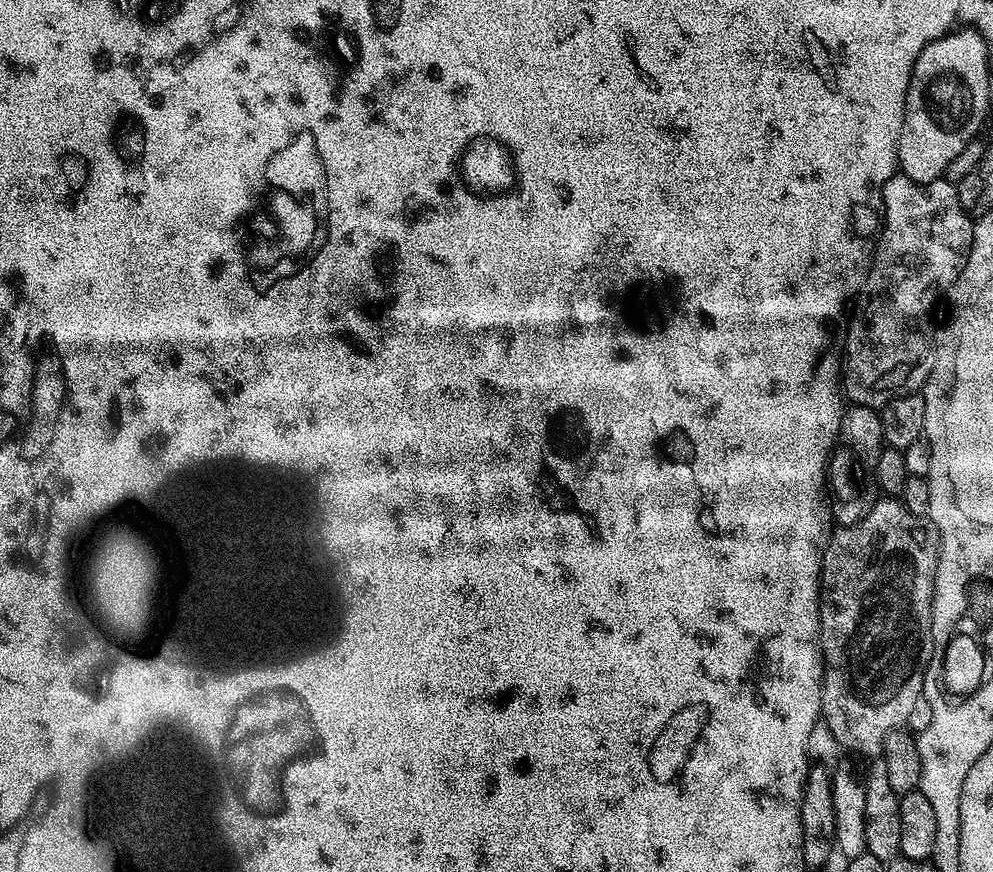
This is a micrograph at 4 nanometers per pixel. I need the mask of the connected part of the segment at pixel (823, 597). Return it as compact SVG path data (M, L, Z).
M880 498L877 499L876 505L870 510L870 514L866 514L866 518L862 518L853 524L845 524L837 527L835 531L829 535L824 546L824 567L820 570L820 654L822 663L824 665L824 674L820 678L820 715L822 717L823 727L828 727L828 732L837 740L838 743L848 746L852 752L857 752L858 755L864 756L863 758L871 758L873 756L882 756L884 754L884 739L890 730L907 725L908 719L912 716L912 711L916 708L916 703L921 703L922 693L925 691L924 687L924 672L928 668L928 663L932 661L932 595L934 594L934 582L936 581L936 567L940 561L940 535L935 526L932 525L931 520L912 514L906 508L904 503L901 503L896 498Z

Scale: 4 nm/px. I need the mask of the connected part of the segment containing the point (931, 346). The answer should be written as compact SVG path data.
M897 174L884 183L883 194L884 211L876 250L872 253L872 269L858 293L856 313L853 316L851 313L842 340L843 395L852 404L865 404L867 408L877 410L894 398L919 393L927 382L938 343L937 329L932 329L932 307L936 299L939 296L941 299L942 293L951 288L958 274L962 274L962 266L966 266L966 258L970 258L974 227L973 217L965 212L958 198L956 184L948 178L919 184L908 176Z

